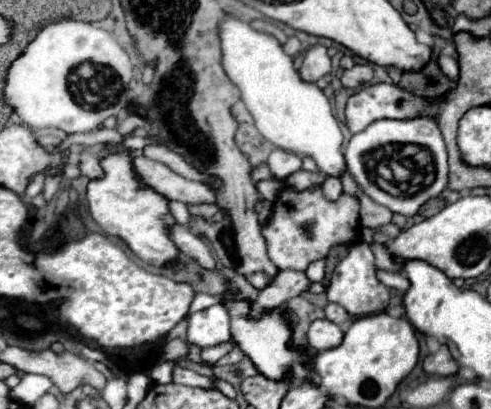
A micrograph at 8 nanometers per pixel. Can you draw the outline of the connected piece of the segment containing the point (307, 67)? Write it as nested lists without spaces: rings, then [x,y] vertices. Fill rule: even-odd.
[[[313,46],[311,50],[307,50],[303,64],[299,68],[301,80],[317,82],[321,76],[325,76],[329,72],[331,72],[331,58],[327,56],[325,46]]]

